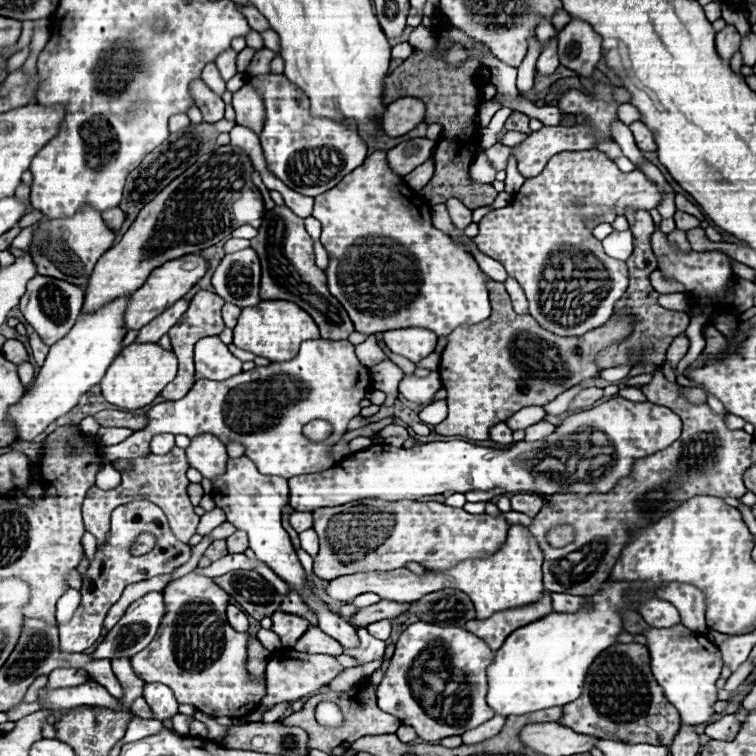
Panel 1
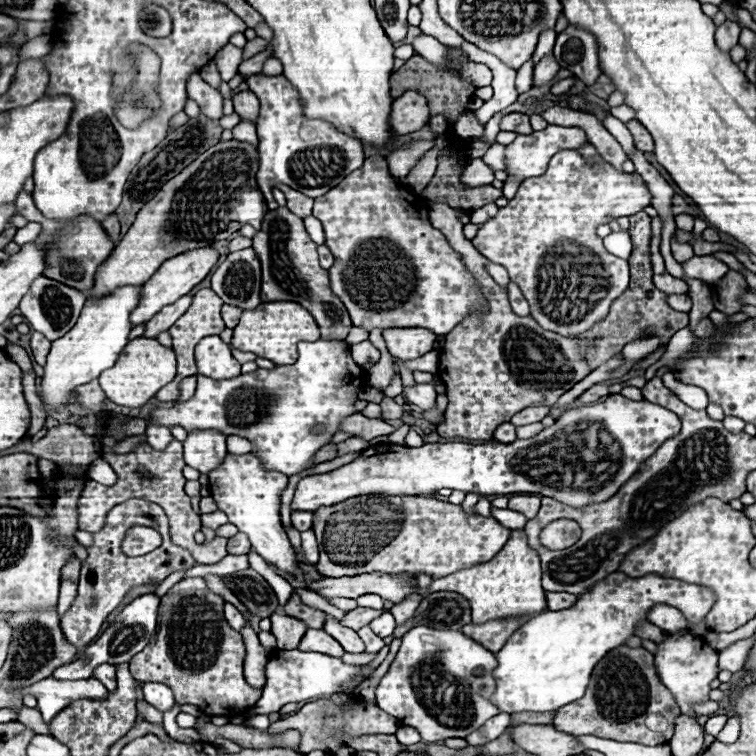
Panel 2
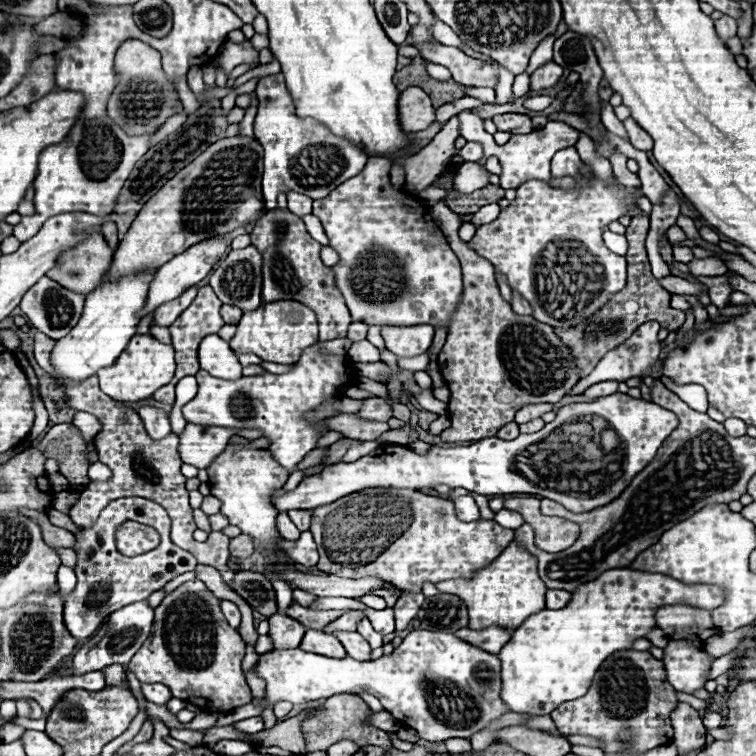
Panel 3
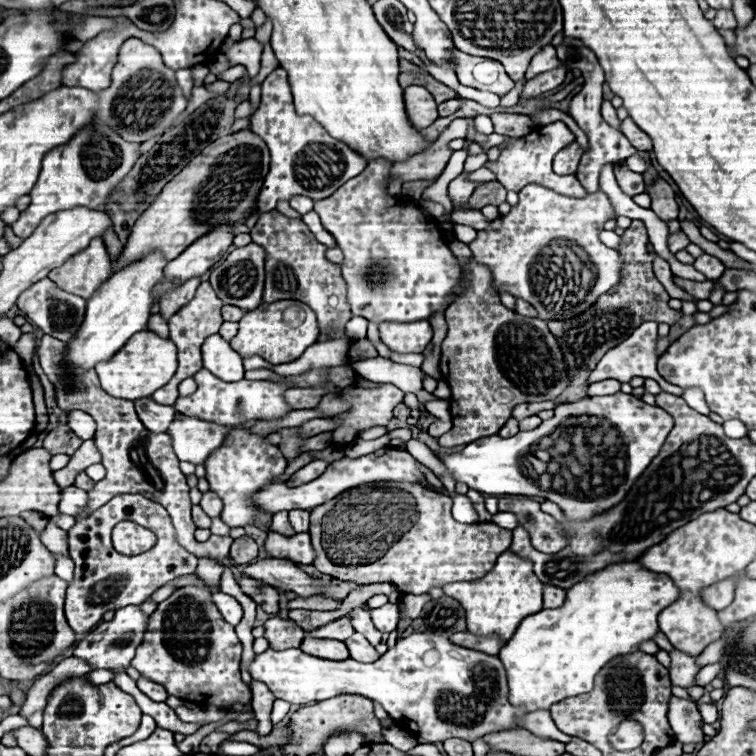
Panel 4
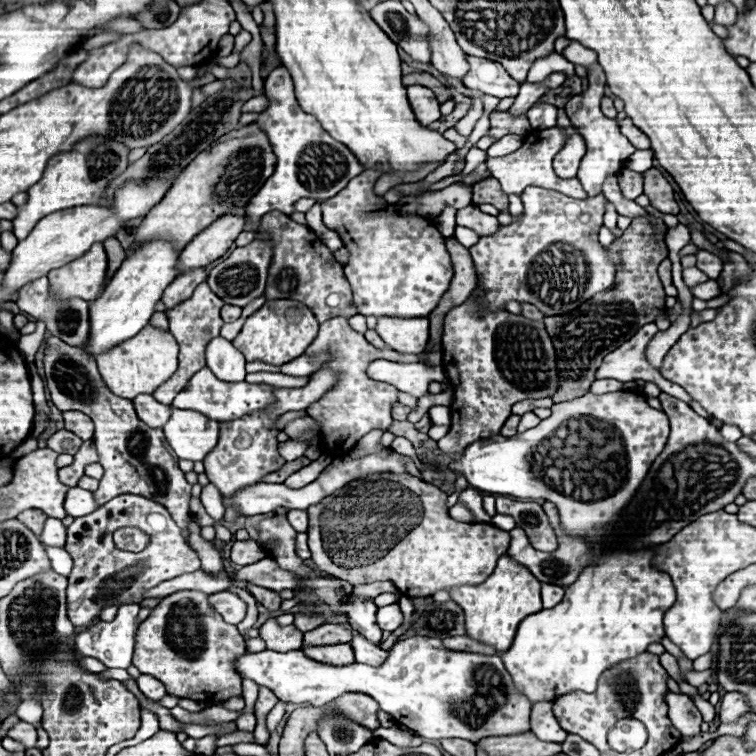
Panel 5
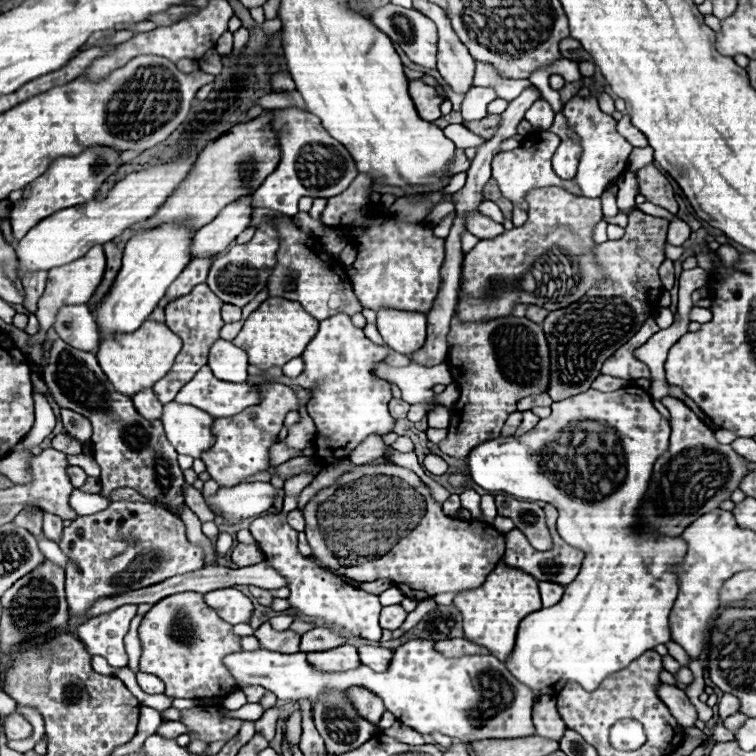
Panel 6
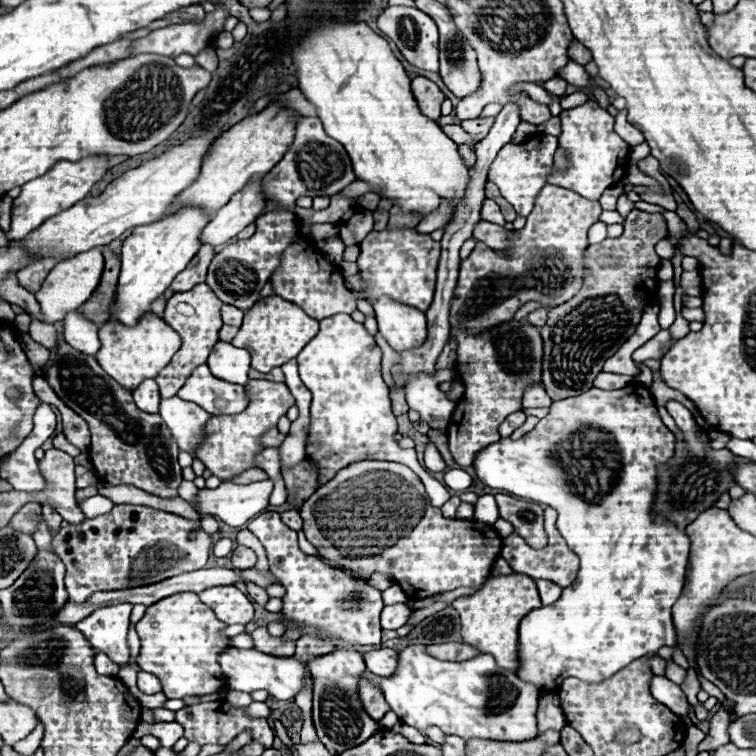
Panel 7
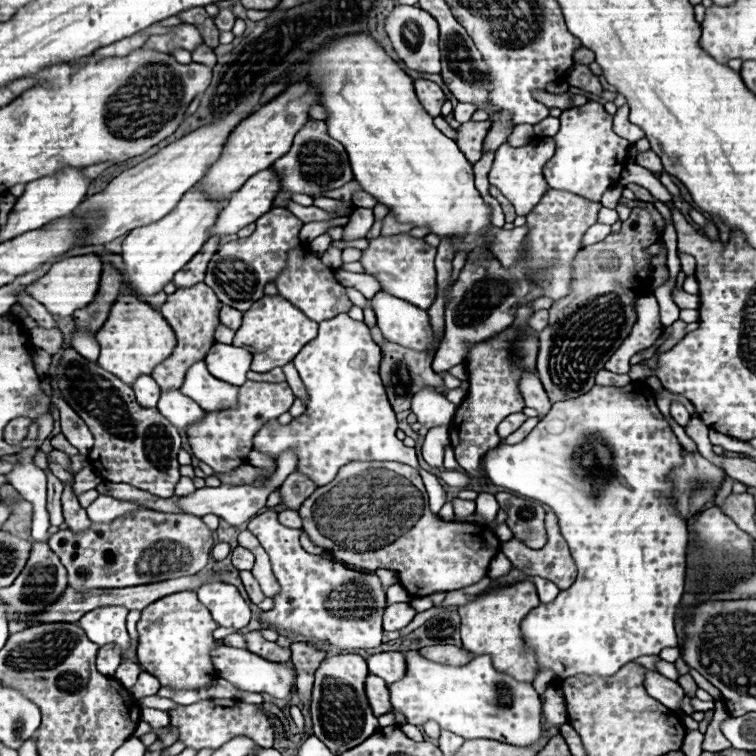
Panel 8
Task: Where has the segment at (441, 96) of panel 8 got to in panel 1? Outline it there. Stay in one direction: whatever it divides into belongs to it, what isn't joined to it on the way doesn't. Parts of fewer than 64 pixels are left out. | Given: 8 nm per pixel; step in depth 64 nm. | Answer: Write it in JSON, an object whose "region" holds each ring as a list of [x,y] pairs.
{"region":[[[398,98],[386,106],[386,112],[382,116],[382,130],[386,136],[396,138],[416,128],[422,120],[424,104],[418,98]]]}

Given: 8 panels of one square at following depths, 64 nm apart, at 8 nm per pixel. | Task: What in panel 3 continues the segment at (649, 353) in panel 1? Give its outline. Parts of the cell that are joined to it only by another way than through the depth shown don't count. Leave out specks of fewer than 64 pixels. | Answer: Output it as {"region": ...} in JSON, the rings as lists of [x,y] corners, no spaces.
{"region":[[[632,216],[632,224],[626,228],[626,238],[630,244],[628,254],[626,254],[626,260],[628,260],[626,288],[622,292],[618,292],[618,296],[612,296],[610,304],[606,304],[606,308],[602,312],[598,312],[598,316],[594,316],[594,320],[590,320],[590,324],[586,324],[586,328],[570,328],[570,330],[562,330],[562,332],[556,330],[556,334],[566,344],[570,344],[574,358],[578,360],[578,366],[582,368],[582,376],[590,374],[596,368],[596,364],[606,356],[606,352],[610,352],[610,350],[618,348],[622,342],[626,342],[638,330],[640,324],[656,320],[662,324],[662,328],[666,328],[668,332],[674,332],[686,320],[686,314],[682,310],[674,310],[670,306],[672,294],[666,292],[650,272],[650,264],[648,264],[646,248],[644,248],[648,228],[650,228],[648,216]]]}

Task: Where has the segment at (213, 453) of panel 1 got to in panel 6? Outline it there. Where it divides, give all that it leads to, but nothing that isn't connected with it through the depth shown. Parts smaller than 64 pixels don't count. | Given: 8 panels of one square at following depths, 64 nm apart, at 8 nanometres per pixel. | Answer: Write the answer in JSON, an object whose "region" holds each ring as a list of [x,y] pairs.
{"region":[[[164,404],[164,432],[178,454],[200,458],[202,452],[212,448],[212,422],[212,416],[206,416],[206,412],[198,412],[198,408],[190,408],[190,404]]]}

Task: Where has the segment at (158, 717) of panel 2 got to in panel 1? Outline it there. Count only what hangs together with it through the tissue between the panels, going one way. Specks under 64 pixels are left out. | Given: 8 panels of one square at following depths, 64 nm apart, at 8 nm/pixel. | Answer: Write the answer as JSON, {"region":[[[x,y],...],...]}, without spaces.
{"region":[[[139,697],[134,700],[131,704],[131,711],[134,716],[143,719],[153,719],[153,712],[145,699],[143,697]]]}

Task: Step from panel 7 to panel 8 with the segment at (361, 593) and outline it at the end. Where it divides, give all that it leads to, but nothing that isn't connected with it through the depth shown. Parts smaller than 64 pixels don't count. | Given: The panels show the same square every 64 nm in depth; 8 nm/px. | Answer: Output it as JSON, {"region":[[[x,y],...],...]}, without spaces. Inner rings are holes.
{"region":[[[264,512],[254,516],[248,522],[248,530],[260,540],[264,550],[270,556],[272,572],[280,584],[280,594],[274,596],[274,608],[260,614],[262,622],[268,626],[294,634],[302,634],[306,640],[324,640],[334,648],[376,648],[382,640],[382,612],[386,608],[386,594],[380,586],[380,580],[374,574],[362,574],[334,562],[322,554],[308,554],[302,550],[298,538],[302,530],[286,528],[278,522],[278,512]],[[352,582],[352,602],[356,598],[356,610],[350,612],[350,618],[336,616],[330,612],[328,602],[332,592],[338,592],[344,584]]]}

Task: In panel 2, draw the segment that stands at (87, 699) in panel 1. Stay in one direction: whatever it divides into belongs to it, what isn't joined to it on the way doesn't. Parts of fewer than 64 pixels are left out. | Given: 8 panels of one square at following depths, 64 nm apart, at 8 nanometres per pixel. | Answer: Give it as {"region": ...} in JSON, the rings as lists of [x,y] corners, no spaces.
{"region":[[[46,678],[44,682],[38,682],[30,688],[24,688],[20,694],[26,696],[36,696],[38,700],[38,710],[44,718],[44,723],[49,724],[50,720],[64,710],[68,704],[76,702],[76,700],[101,700],[105,699],[107,689],[100,682],[88,678],[80,680],[80,682],[62,682],[62,680],[54,680],[54,678]]]}

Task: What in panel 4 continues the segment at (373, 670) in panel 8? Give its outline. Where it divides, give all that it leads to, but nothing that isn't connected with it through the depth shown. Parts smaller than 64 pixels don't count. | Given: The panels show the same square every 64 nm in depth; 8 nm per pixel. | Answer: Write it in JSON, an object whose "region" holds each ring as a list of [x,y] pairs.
{"region":[[[354,632],[350,638],[346,638],[344,644],[350,650],[350,658],[354,658],[358,662],[374,662],[380,658],[380,654],[374,650],[374,646],[358,632]]]}

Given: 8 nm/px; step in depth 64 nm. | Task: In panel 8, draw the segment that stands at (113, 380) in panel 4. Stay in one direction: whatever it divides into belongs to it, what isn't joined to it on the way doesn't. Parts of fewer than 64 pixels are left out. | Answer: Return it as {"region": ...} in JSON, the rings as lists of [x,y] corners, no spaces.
{"region":[[[134,296],[118,298],[118,302],[110,310],[106,324],[96,332],[96,340],[100,342],[98,364],[130,386],[136,382],[138,376],[152,374],[152,370],[162,364],[178,344],[176,334],[170,324],[166,324],[164,316],[156,312],[150,304],[134,300]]]}

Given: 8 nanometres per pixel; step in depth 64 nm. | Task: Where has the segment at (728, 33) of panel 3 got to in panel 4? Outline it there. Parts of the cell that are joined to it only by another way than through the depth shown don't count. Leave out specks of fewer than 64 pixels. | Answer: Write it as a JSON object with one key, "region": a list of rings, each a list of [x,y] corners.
{"region":[[[718,10],[716,18],[712,20],[716,28],[726,28],[726,30],[734,30],[736,28],[736,18],[730,10]]]}

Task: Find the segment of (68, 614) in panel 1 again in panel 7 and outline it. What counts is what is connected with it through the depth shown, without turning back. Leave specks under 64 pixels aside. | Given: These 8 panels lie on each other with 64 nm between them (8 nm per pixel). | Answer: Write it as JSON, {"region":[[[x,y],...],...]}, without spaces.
{"region":[[[44,520],[38,524],[38,530],[32,534],[32,538],[34,538],[34,542],[36,542],[36,546],[38,546],[40,550],[54,552],[54,548],[52,548],[52,534],[48,532],[48,526],[46,526]]]}

